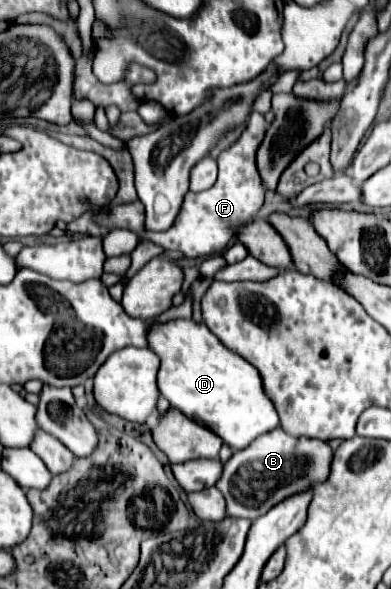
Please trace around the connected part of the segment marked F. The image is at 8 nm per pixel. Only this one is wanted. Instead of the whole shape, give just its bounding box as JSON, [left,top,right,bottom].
[147,112,265,258]

